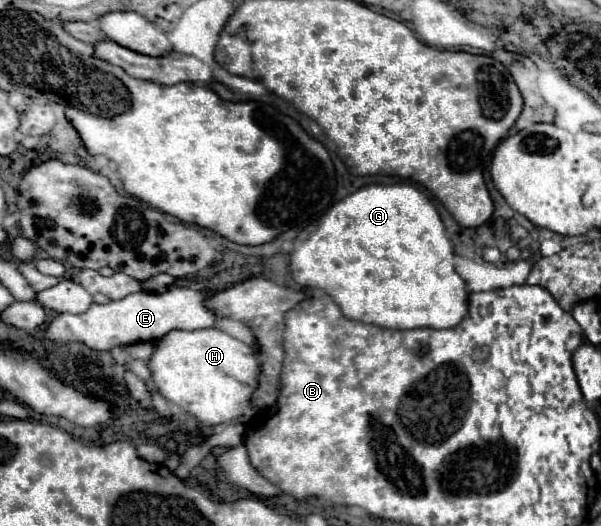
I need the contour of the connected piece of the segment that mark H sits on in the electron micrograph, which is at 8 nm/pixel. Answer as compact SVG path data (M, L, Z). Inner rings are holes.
M218 328L170 330L156 342L146 364L154 388L202 424L214 426L234 418L248 422L256 414L250 406L250 396L258 386L256 350Z

